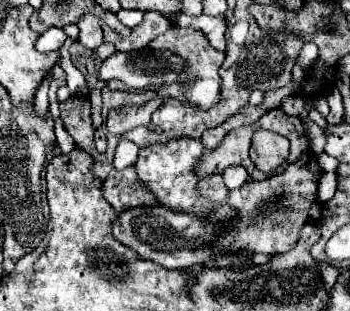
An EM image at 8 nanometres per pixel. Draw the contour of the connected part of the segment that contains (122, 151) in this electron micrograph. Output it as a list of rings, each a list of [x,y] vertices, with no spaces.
[[[121,138],[119,144],[117,144],[117,150],[115,150],[115,160],[113,160],[113,166],[117,170],[123,170],[123,168],[129,168],[137,162],[137,152],[139,152],[139,146],[127,138]]]

